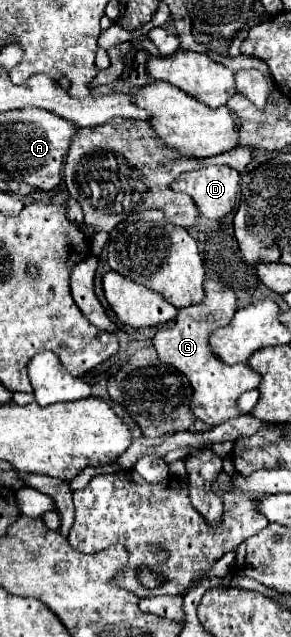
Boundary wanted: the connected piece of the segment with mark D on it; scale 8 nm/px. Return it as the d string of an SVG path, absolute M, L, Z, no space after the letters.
M206 165L202 169L182 173L172 183L172 189L190 195L202 217L220 219L236 205L240 173L228 165Z

